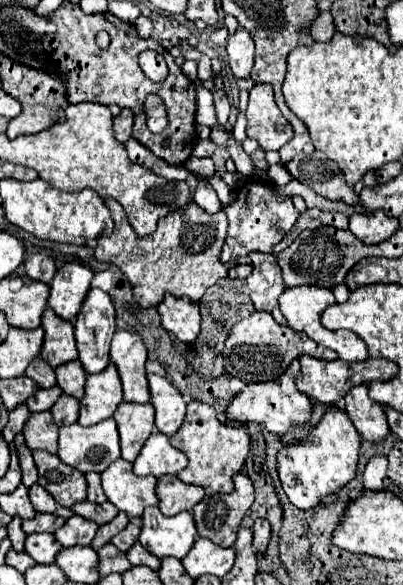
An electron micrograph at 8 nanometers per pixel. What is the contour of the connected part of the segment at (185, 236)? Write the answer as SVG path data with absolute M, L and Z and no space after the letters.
M113 198L103 200L111 210L115 230L111 236L97 238L95 258L99 262L113 262L129 278L133 286L133 298L141 308L157 306L163 300L163 294L199 300L209 286L221 278L227 278L231 264L219 262L219 254L227 236L227 218L223 210L217 214L205 214L201 206L189 202L181 210L161 218L155 234L141 238L127 222L123 206Z

